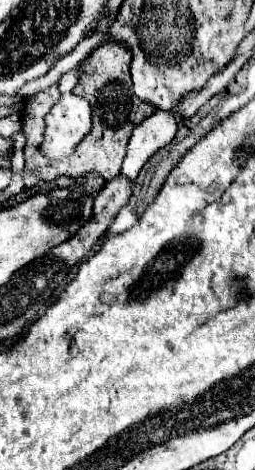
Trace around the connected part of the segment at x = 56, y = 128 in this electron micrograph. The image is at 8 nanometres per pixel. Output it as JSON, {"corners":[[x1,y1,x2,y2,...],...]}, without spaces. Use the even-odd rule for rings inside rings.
{"corners":[[57,101,45,121,47,129,41,151,49,159,71,155,75,145,91,131,91,111,75,111,75,101]]}

